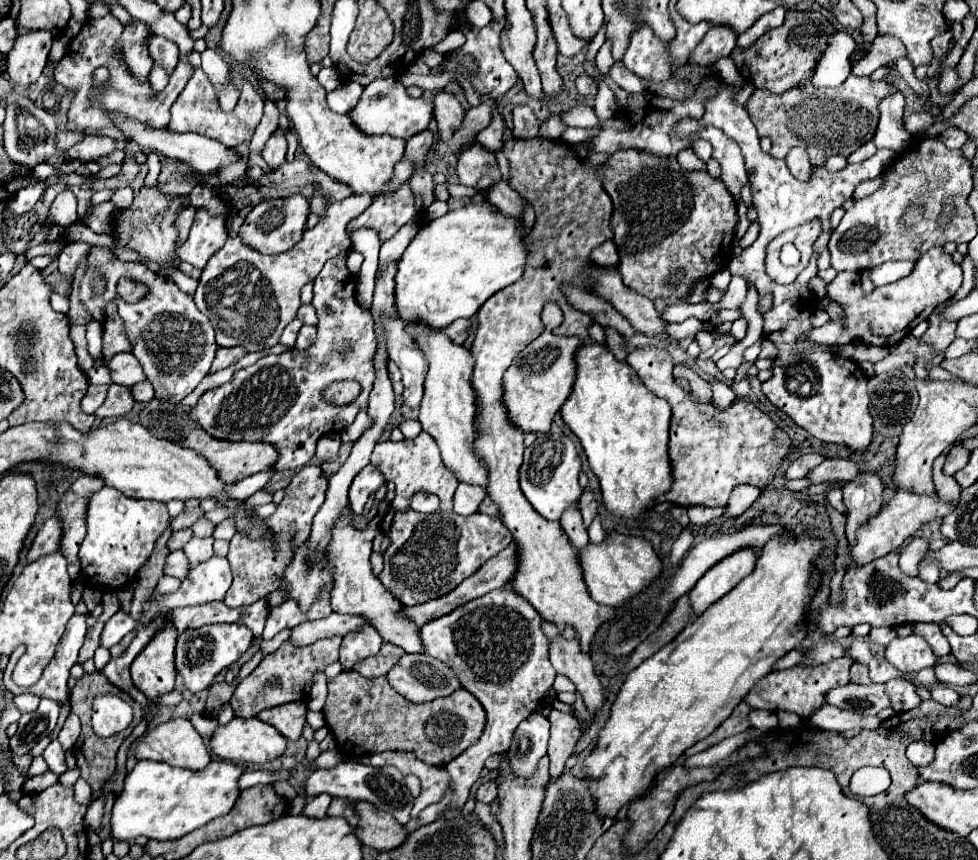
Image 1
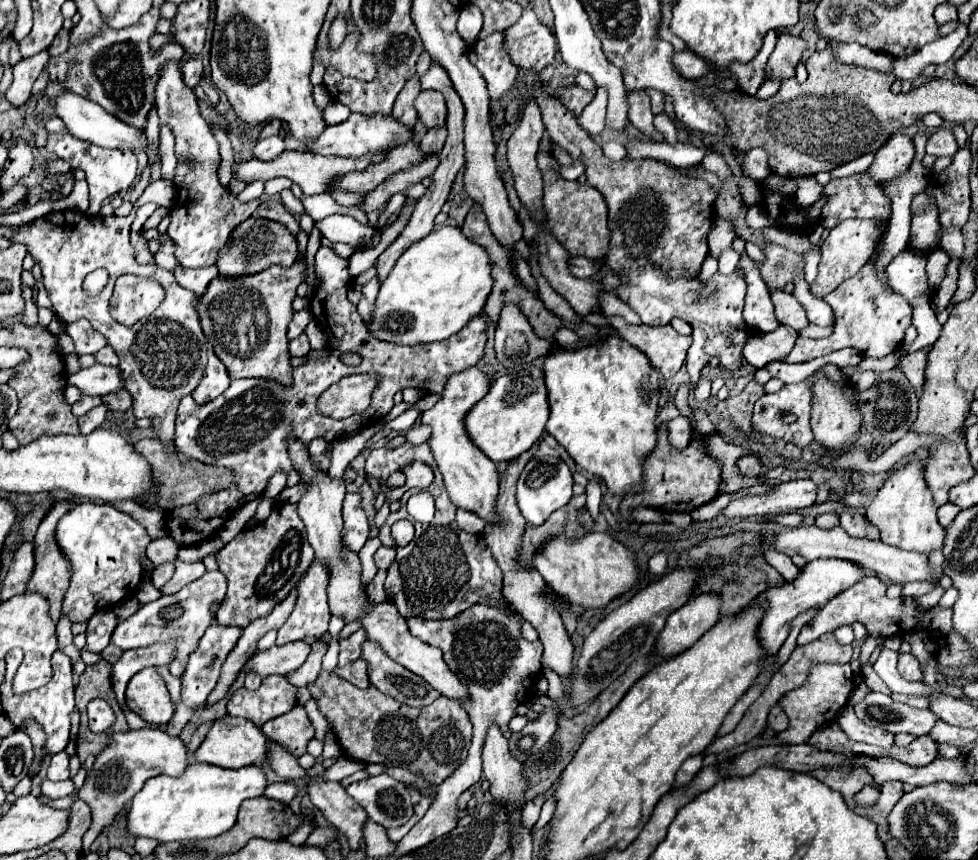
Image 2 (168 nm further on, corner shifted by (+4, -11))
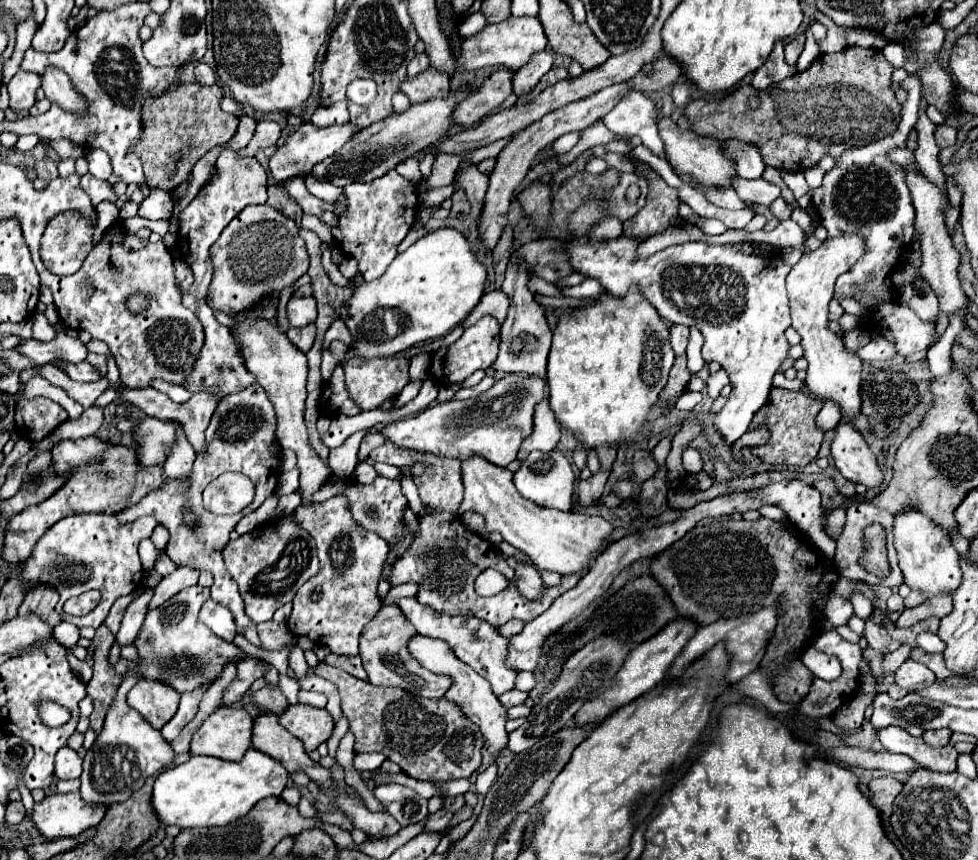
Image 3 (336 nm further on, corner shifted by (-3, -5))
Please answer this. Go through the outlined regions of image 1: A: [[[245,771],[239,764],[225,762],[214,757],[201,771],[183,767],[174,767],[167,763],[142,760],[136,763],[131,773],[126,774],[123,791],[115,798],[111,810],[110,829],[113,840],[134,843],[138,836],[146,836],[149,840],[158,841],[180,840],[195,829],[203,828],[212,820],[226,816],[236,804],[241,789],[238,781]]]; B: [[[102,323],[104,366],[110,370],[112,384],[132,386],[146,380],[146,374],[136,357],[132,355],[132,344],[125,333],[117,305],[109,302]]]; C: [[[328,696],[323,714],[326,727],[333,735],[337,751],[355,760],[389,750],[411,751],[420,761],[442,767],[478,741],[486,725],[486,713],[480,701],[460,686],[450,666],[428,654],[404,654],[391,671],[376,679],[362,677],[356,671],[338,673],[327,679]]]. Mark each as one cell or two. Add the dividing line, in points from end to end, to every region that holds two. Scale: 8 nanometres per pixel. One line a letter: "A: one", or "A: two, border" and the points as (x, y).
A: one
B: two, border (130, 352), (122, 351), (116, 353), (109, 360), (104, 361)
C: two, border (385, 675), (392, 687), (413, 702), (426, 702), (432, 698), (446, 696), (460, 686)

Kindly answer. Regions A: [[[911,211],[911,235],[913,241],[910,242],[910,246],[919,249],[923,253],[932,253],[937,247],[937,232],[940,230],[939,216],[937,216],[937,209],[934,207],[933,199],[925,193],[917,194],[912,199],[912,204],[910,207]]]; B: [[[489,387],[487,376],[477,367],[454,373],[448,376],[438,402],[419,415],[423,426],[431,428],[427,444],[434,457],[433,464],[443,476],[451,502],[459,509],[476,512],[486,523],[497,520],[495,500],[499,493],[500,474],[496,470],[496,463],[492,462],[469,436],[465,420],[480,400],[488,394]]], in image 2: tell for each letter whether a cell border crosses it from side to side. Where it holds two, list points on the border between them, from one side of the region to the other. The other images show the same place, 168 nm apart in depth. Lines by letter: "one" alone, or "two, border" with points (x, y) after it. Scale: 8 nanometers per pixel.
A: one
B: one

